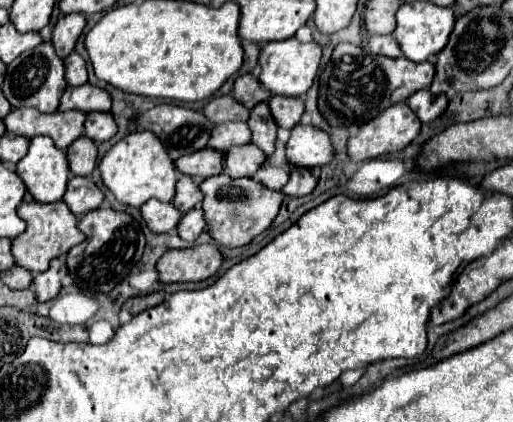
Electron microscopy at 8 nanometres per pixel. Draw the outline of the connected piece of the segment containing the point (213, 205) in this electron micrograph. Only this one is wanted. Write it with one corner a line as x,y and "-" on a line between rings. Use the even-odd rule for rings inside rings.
224,172
218,176
206,178
200,184
200,190
204,194
202,210
204,210
204,220
206,220
206,232
226,248
244,246
254,236
264,232
276,218
280,204
284,200
282,192
268,190
266,186
262,186
260,182
256,182
252,178
232,180

